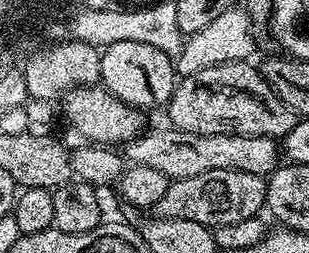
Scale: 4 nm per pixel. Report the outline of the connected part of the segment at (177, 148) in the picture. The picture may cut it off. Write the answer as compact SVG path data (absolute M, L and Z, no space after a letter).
M175 128L168 130L145 129L123 147L122 154L131 165L158 168L170 180L186 176L202 176L202 172L215 170L233 170L234 172L250 172L267 176L276 171L278 159L278 142L266 136L238 136L237 134L215 134L202 136L182 132Z

